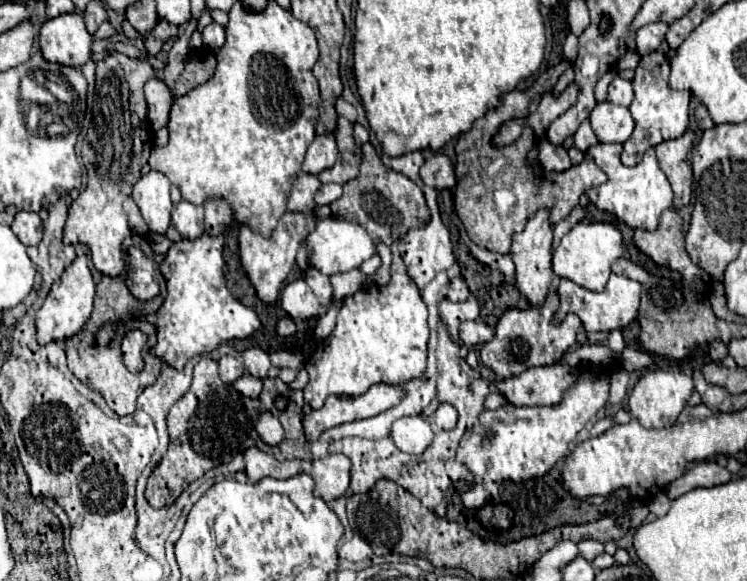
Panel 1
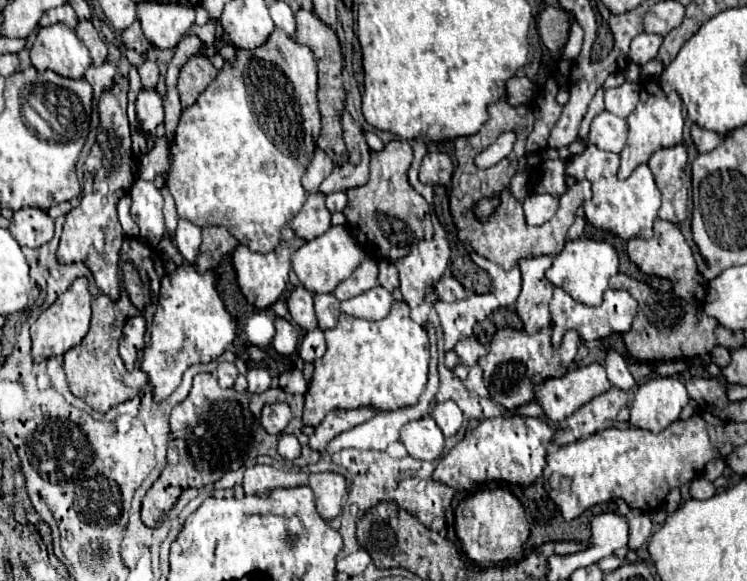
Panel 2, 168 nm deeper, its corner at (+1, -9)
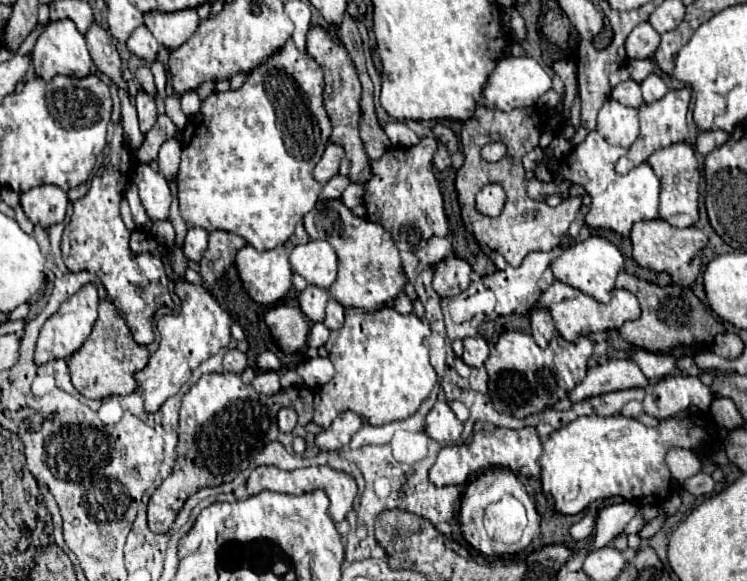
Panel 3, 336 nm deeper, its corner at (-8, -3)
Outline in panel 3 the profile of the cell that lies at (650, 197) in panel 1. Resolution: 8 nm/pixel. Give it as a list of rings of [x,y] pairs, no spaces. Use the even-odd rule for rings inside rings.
[[[591,131],[583,143],[579,143],[557,167],[555,181],[567,179],[575,185],[585,187],[591,197],[591,207],[585,217],[585,225],[593,229],[611,229],[623,237],[629,237],[631,225],[635,221],[657,219],[659,209],[659,179],[649,163],[641,163],[627,175],[615,173],[615,163],[623,157],[627,149],[609,145],[597,131]]]

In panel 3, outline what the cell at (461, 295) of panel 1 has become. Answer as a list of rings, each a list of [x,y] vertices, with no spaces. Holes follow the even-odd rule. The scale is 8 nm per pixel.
[[[449,255],[445,257],[445,261],[439,261],[433,267],[433,289],[441,295],[441,297],[455,297],[461,291],[465,291],[469,287],[469,275],[471,275],[471,267],[467,261]]]

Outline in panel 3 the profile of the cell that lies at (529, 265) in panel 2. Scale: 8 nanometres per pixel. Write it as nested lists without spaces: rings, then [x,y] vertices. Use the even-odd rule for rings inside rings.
[[[539,309],[539,311],[533,311],[529,319],[533,329],[533,339],[541,349],[545,349],[545,345],[549,345],[549,341],[555,337],[555,323],[551,313],[547,309]]]

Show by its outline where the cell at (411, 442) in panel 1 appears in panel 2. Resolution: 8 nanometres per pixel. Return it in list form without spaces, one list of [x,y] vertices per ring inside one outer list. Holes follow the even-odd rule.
[[[430,415],[406,423],[400,431],[400,441],[404,443],[408,455],[420,461],[436,461],[444,449],[444,435]]]

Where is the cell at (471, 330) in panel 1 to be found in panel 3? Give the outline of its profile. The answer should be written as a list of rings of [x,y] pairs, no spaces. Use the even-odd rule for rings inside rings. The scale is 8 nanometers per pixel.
[[[467,337],[463,339],[463,361],[469,367],[481,367],[489,355],[487,341],[483,337]]]

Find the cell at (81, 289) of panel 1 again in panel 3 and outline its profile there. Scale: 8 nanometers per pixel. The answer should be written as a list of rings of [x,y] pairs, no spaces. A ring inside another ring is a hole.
[[[85,285],[79,293],[75,293],[71,299],[67,299],[59,311],[49,317],[41,329],[37,347],[35,347],[35,363],[43,365],[47,361],[53,359],[65,359],[69,355],[73,355],[89,337],[91,327],[98,317],[99,295],[95,285]]]

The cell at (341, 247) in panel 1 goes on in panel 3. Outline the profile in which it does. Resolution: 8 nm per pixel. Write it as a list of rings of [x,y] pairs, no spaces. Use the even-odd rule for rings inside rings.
[[[309,241],[297,245],[289,255],[289,265],[309,285],[329,289],[337,277],[337,255],[327,241]]]

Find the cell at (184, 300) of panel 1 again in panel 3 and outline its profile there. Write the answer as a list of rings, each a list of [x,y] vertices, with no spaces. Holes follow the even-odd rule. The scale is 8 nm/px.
[[[181,279],[175,283],[175,293],[181,299],[181,311],[177,315],[165,315],[159,319],[157,329],[161,335],[161,345],[151,355],[147,367],[135,373],[135,379],[143,389],[147,413],[155,413],[171,395],[181,389],[181,385],[191,379],[193,369],[197,369],[203,361],[215,355],[221,347],[227,347],[231,341],[229,315],[221,309],[221,305],[207,289]]]

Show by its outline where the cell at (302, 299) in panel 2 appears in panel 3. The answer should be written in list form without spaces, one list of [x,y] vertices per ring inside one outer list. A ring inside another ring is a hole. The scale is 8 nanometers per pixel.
[[[309,285],[305,291],[299,293],[299,305],[301,305],[301,311],[313,321],[323,321],[325,319],[325,305],[329,301],[329,291],[327,289],[321,289],[321,287],[315,287],[315,285]]]

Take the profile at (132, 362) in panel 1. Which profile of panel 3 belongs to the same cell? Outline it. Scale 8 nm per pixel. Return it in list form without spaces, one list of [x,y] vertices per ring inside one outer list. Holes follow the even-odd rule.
[[[127,175],[121,179],[103,179],[103,185],[91,185],[87,195],[73,203],[73,215],[61,237],[63,261],[69,271],[91,271],[105,285],[109,297],[119,309],[121,317],[129,325],[135,341],[139,345],[149,345],[153,335],[153,315],[159,307],[173,307],[162,260],[150,253],[133,255],[129,249],[129,229],[119,217],[119,203],[123,199],[125,185],[129,183]],[[113,181],[113,183],[111,183]]]

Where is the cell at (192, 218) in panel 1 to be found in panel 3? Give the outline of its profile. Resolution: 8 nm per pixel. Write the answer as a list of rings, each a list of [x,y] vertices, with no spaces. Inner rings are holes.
[[[189,229],[185,243],[183,243],[183,253],[191,261],[201,261],[205,249],[207,249],[207,231],[205,229]]]

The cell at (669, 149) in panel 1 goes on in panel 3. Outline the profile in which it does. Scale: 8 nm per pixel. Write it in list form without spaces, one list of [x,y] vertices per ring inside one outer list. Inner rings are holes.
[[[675,143],[671,147],[655,151],[647,161],[661,181],[659,193],[659,217],[673,227],[691,227],[699,221],[699,169],[693,147],[687,143]]]

